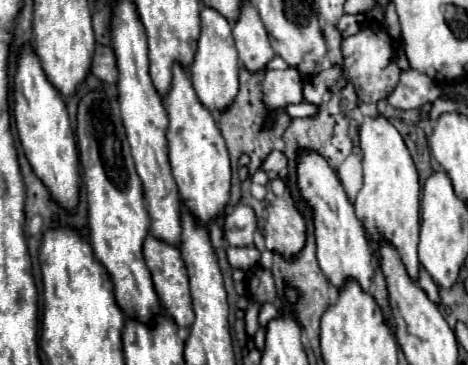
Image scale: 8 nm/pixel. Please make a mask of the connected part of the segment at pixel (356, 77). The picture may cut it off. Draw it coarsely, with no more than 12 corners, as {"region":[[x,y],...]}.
{"region":[[378,22],[342,40],[360,102],[388,98],[400,78]]}

